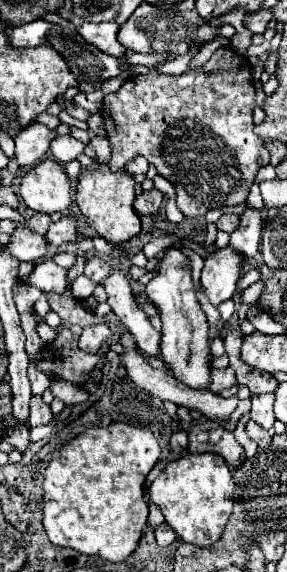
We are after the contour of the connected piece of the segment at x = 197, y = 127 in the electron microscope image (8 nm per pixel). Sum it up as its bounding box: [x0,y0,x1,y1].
[101,48,269,218]

